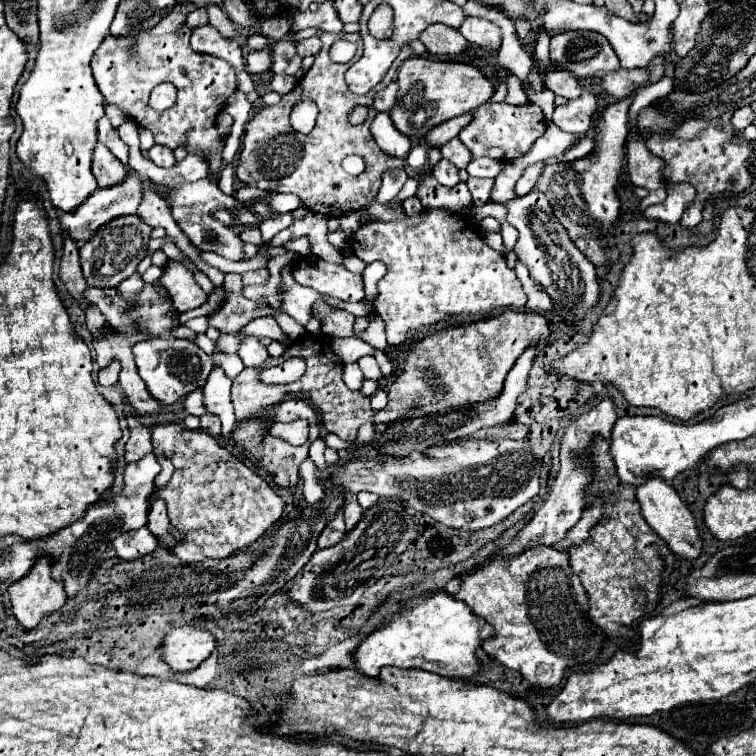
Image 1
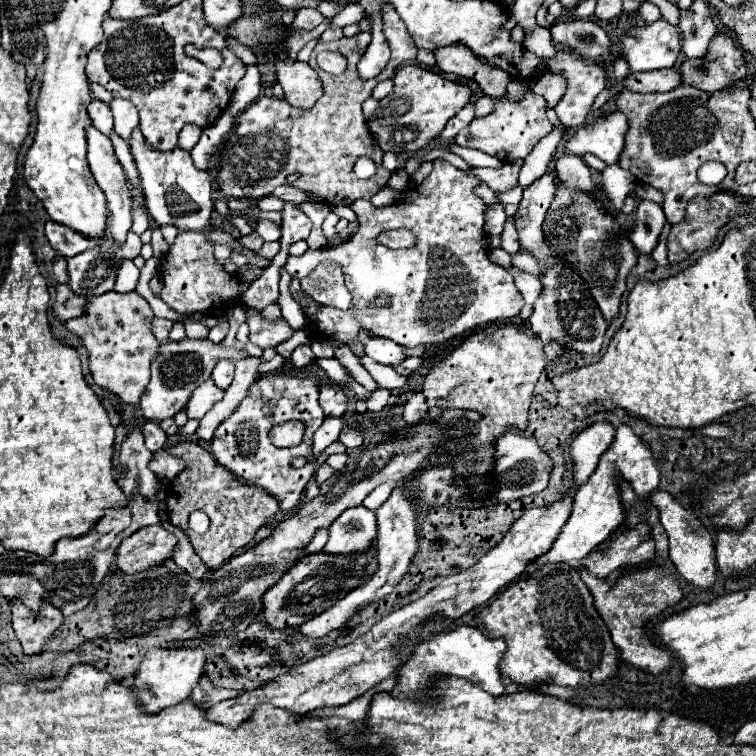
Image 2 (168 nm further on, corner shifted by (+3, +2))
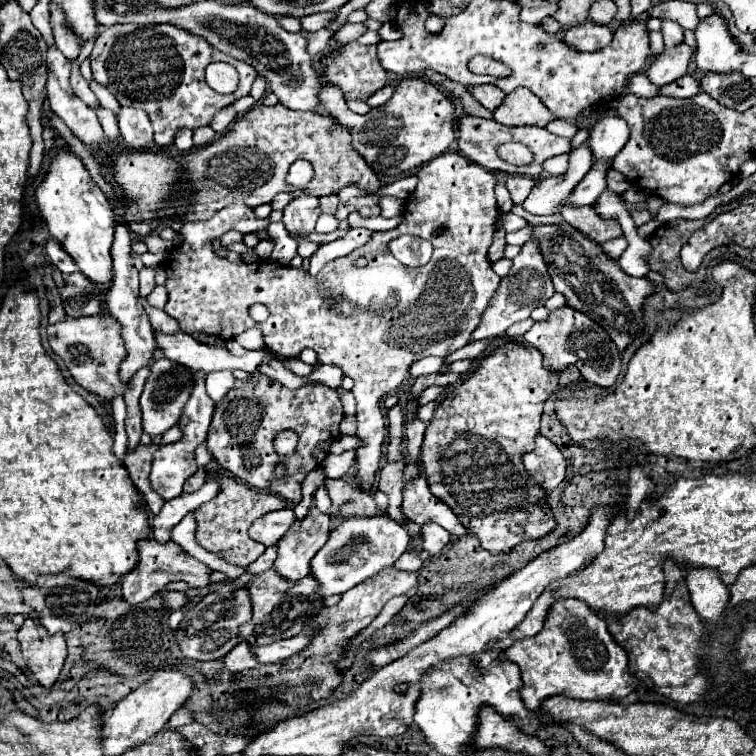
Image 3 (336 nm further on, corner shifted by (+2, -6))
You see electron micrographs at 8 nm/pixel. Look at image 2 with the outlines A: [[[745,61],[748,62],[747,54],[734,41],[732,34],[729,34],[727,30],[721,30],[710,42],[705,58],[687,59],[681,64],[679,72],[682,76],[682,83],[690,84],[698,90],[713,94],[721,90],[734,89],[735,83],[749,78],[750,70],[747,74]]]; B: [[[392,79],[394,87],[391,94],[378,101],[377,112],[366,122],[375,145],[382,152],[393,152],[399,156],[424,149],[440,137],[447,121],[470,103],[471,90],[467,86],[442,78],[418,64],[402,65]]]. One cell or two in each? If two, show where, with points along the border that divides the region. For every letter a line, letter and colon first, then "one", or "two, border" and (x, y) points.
A: one
B: one

